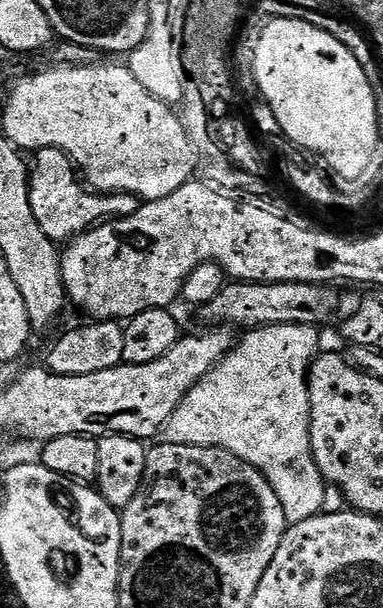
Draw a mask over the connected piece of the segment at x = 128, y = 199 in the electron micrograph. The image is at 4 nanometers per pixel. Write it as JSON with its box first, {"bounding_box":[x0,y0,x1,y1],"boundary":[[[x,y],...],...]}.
{"bounding_box":[29,150,140,244],"boundary":[[[40,150],[33,158],[29,163],[32,212],[36,212],[36,224],[44,228],[44,236],[51,238],[55,244],[69,243],[103,222],[127,218],[138,211],[140,199],[135,194],[103,194],[87,185],[62,150]]]}

